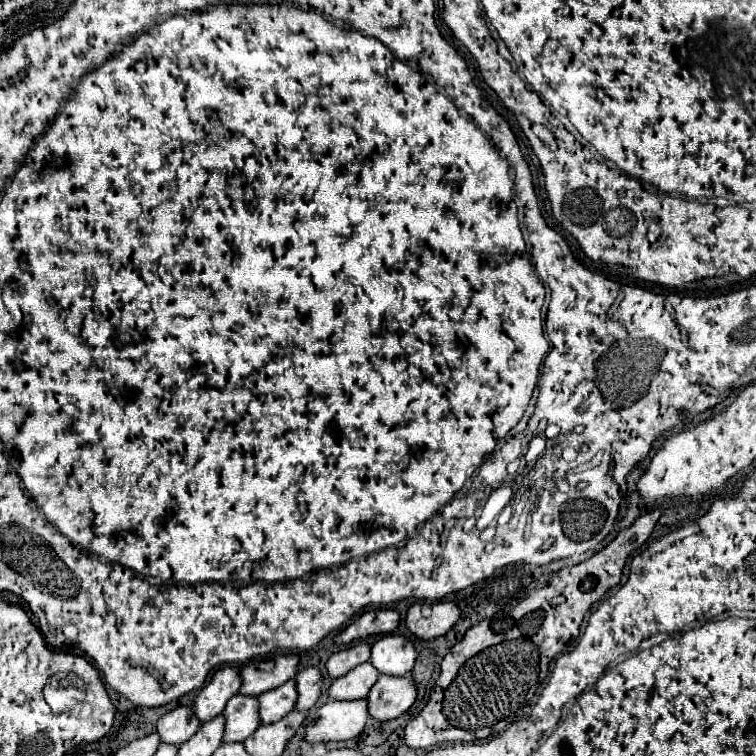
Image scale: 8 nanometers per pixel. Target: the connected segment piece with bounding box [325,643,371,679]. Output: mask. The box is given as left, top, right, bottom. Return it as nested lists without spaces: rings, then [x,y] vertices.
[[[359,643],[359,645],[353,645],[349,649],[341,649],[341,651],[333,653],[329,657],[329,661],[325,663],[327,673],[333,679],[337,679],[337,677],[345,675],[347,671],[351,671],[353,667],[369,661],[369,653],[371,653],[371,647],[367,643]]]

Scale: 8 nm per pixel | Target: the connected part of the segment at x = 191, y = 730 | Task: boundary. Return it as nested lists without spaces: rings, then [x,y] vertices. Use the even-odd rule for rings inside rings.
[[[177,707],[157,721],[157,735],[163,743],[181,745],[191,739],[199,729],[199,721],[191,707]]]

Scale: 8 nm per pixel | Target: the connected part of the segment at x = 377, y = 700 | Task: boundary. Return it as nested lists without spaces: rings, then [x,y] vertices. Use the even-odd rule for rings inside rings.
[[[379,675],[377,683],[371,687],[367,697],[369,717],[377,721],[397,719],[415,703],[415,697],[417,689],[409,677]]]

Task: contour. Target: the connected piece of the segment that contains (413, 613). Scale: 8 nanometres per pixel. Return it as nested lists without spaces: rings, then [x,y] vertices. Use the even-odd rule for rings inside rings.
[[[415,603],[407,611],[405,625],[417,639],[435,639],[439,635],[445,635],[459,619],[461,611],[455,603],[433,603],[431,615],[423,615],[423,605]]]

